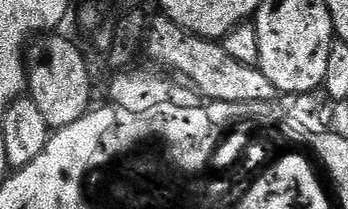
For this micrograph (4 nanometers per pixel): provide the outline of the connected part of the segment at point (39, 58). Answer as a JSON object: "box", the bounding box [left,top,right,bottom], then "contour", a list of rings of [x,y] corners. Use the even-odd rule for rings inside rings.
{"box":[26,35,94,131],"contour":[[[60,35],[37,36],[26,49],[27,96],[34,99],[34,104],[54,131],[78,123],[78,119],[85,117],[94,105],[92,73],[83,51],[70,38],[56,36]]]}

